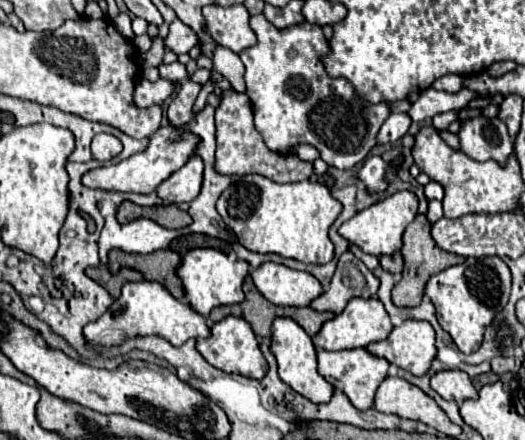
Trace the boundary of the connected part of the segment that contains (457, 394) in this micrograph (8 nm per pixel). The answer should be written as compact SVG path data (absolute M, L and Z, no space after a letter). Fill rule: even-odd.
M444 370L432 376L430 386L444 398L462 404L464 400L476 400L478 390L474 388L470 376L460 370Z

